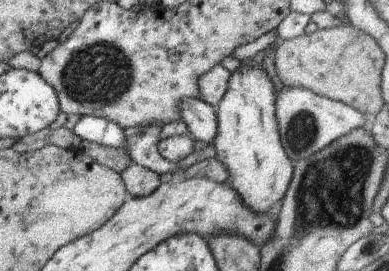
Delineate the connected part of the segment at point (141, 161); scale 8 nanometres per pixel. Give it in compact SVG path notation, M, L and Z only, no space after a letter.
M151 124L149 129L144 127L123 128L125 146L130 159L147 170L152 170L158 175L164 172L179 175L183 168L177 164L163 161L158 153L156 139L161 131L161 126Z

